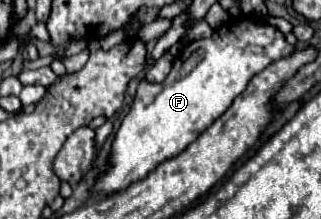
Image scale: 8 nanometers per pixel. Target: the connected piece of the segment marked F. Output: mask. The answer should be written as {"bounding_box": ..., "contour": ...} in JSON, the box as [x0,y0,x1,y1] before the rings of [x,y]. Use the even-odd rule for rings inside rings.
{"bounding_box":[91,18,293,198],"contour":[[[249,18],[233,26],[221,26],[209,38],[189,42],[173,60],[173,68],[161,84],[141,80],[133,104],[111,144],[109,168],[97,176],[91,196],[97,198],[125,190],[131,182],[143,180],[153,172],[157,164],[175,158],[231,106],[257,72],[291,52],[293,46],[285,42],[277,28]]]}

